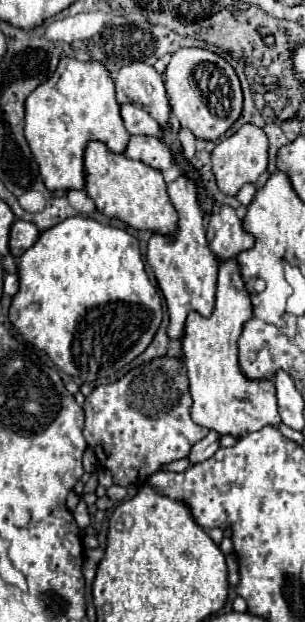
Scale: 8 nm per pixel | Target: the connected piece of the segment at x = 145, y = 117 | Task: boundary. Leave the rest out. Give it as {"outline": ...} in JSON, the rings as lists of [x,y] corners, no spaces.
{"outline":[[[122,105],[120,109],[124,125],[128,129],[130,135],[160,135],[160,125],[152,119],[150,113],[142,111],[142,107],[134,107],[134,105]]]}

